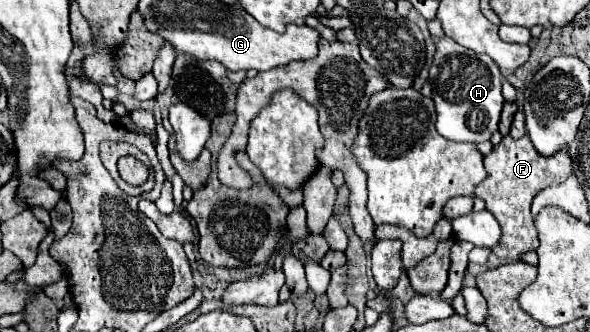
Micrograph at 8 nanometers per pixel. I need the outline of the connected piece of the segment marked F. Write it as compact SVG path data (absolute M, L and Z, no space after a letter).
M508 135L502 139L500 145L494 147L488 157L484 157L484 167L488 177L482 181L482 185L476 187L474 195L486 201L486 209L498 219L502 227L502 237L492 251L500 259L518 261L524 253L538 249L538 233L530 213L530 203L534 195L550 185L562 183L572 173L572 159L566 149L558 151L554 157L542 157L534 149L528 135L520 139L512 139Z

